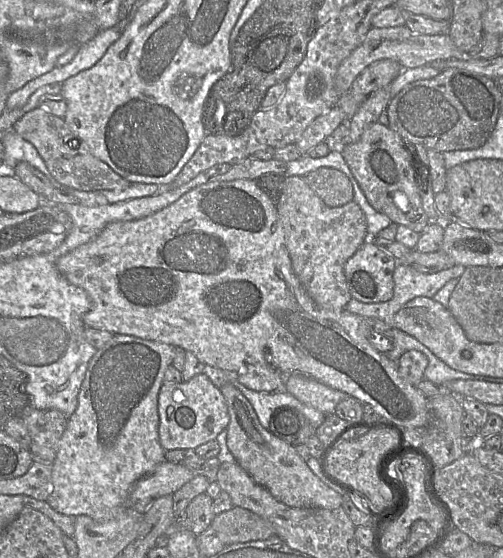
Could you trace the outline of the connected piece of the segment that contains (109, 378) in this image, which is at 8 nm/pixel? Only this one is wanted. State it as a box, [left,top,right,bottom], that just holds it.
[47,335,194,520]

